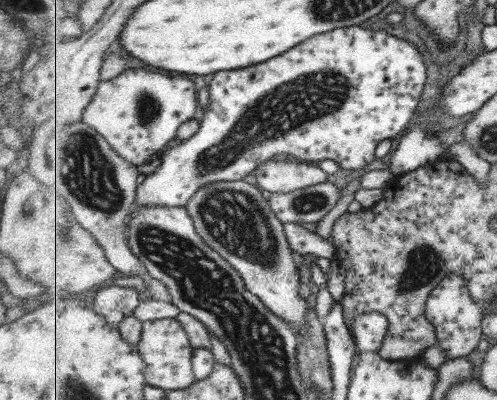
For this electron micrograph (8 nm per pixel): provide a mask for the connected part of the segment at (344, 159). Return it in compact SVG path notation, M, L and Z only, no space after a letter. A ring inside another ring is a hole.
M355 25L324 32L323 34L314 36L312 39L306 40L302 44L298 44L291 51L287 51L284 55L276 56L264 63L259 63L247 68L240 68L232 71L216 72L209 84L209 102L206 109L200 112L200 127L191 139L183 141L179 146L174 146L168 153L165 153L161 160L161 168L158 172L149 175L146 180L137 188L137 199L133 210L129 216L132 217L135 210L141 208L155 208L155 206L163 206L163 208L185 208L189 204L189 200L207 186L217 182L233 182L241 181L256 171L261 164L269 159L281 156L281 154L289 154L301 160L302 162L318 162L319 160L334 160L340 169L345 170L348 174L360 174L362 169L371 164L375 160L375 150L377 144L381 144L383 140L394 140L405 130L405 126L409 124L409 120L415 114L415 108L421 102L423 90L425 90L425 82L427 82L427 68L425 68L425 58L419 52L416 44L407 42L407 40L397 38L385 30L370 30L363 26Z

